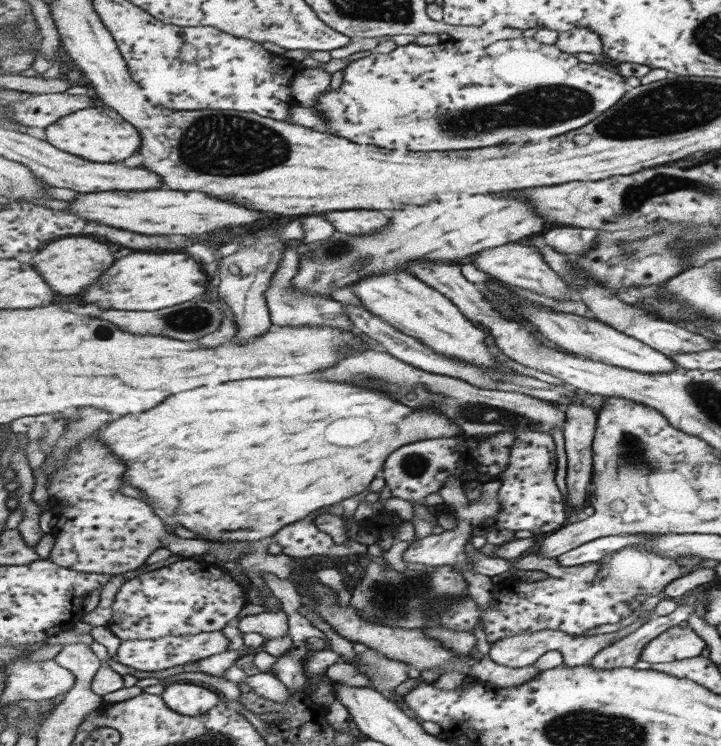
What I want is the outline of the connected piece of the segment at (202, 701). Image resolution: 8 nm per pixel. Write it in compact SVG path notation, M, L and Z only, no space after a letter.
M171 683L162 693L171 710L189 716L207 714L222 703L217 692L190 683Z

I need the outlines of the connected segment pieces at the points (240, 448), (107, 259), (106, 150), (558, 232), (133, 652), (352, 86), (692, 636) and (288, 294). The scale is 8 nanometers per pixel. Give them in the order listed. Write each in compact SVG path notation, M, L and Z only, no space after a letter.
M313 374L313 376L305 376L305 378L249 378L245 382L227 382L227 384L215 386L215 388L203 386L197 390L181 392L181 394L169 398L169 402L163 402L157 410L149 410L145 414L129 414L127 418L115 420L109 426L109 430L103 432L103 440L113 448L115 454L119 454L129 464L127 482L124 480L124 484L143 488L143 492L149 496L151 506L157 510L156 513L165 521L168 528L172 530L174 526L183 524L189 530L197 532L201 539L235 544L236 541L266 540L279 533L285 526L292 525L297 520L300 521L301 518L309 516L311 512L315 512L323 506L332 506L332 504L343 502L355 494L361 494L363 490L370 488L373 480L382 473L381 468L385 466L387 458L395 450L399 450L401 446L421 442L425 438L451 438L464 433L461 425L451 421L451 418L447 418L447 416L439 410L425 410L425 408L411 410L409 406L395 400L387 392L379 392L373 388L355 386L355 384L347 384L347 382L329 382L329 380L325 380L323 374Z
M73 236L73 238L57 240L57 242L49 244L47 248L43 248L41 252L37 252L37 256L31 260L31 266L37 266L37 270L41 270L41 276L45 278L45 282L49 282L49 286L53 286L53 290L57 290L61 294L81 294L107 268L111 268L113 262L115 262L115 256L113 256L109 244L97 242L95 238Z
M96 105L93 108L79 110L69 116L59 118L45 130L47 141L65 152L77 154L93 162L121 162L131 158L141 148L140 130L130 124L116 110Z
M553 227L543 234L547 244L563 254L583 254L595 244L595 236L599 236L597 228L563 228Z
M207 632L196 635L169 635L156 639L131 639L122 641L116 653L116 661L113 662L116 667L132 667L143 672L154 672L165 670L171 666L179 666L185 662L209 658L213 654L225 652L229 648L229 640L223 636L223 632Z
M534 37L499 40L489 46L452 38L429 46L412 42L386 54L373 53L350 62L344 68L341 89L325 93L313 108L325 113L325 132L361 145L407 146L407 150L415 152L467 150L507 142L539 142L572 133L613 109L629 89L624 75L594 63L579 62L573 54L562 51L557 45L541 44Z
M678 625L649 642L640 654L641 660L655 664L697 658L705 651L705 642L697 636L695 630Z
M297 241L293 242L283 253L283 259L279 263L279 271L275 271L273 279L271 279L271 287L267 289L267 304L270 308L270 314L273 324L277 326L305 326L313 325L319 327L331 326L339 327L343 331L353 331L357 335L361 335L363 341L372 340L366 333L362 333L360 329L355 327L351 322L347 308L343 304L333 300L329 295L313 295L313 293L305 293L301 288L297 289L293 285L293 278L299 274L299 258L297 252Z

